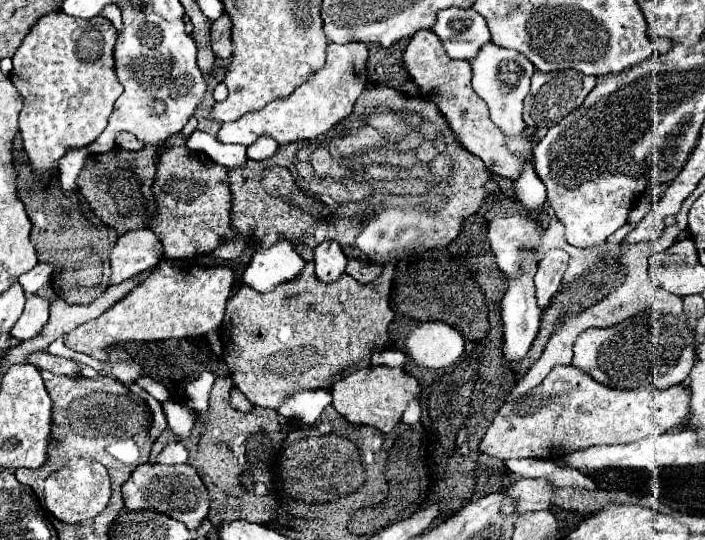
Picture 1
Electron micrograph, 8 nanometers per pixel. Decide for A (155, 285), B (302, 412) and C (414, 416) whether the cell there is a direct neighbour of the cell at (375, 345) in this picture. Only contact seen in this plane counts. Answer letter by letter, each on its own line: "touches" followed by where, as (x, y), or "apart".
A: touches (224, 313)
B: touches (299, 390)
C: apart

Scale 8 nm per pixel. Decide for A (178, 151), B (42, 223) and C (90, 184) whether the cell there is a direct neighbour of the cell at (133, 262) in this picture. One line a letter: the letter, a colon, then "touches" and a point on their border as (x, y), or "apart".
A: touches (158, 239)
B: touches (109, 261)
C: touches (132, 229)

